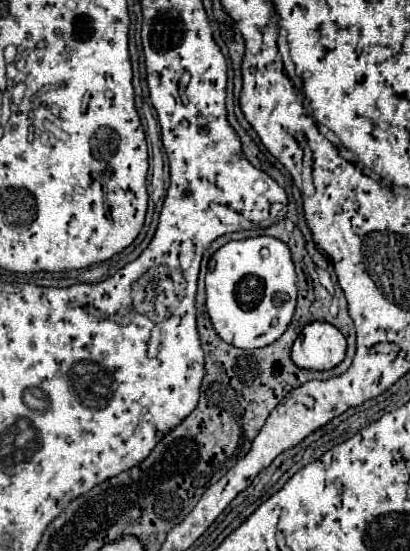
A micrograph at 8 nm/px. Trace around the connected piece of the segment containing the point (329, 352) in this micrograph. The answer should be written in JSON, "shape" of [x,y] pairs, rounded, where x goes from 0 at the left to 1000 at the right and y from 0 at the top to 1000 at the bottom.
{"shape":[[[759,584],[724,610],[710,650],[729,668],[807,672],[841,650],[841,610],[802,584]]]}

